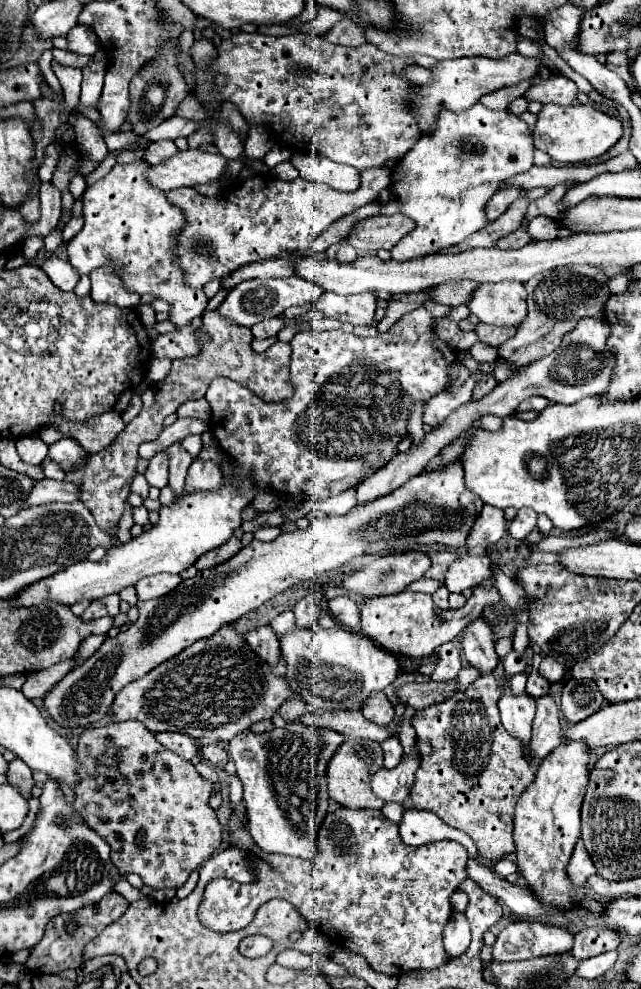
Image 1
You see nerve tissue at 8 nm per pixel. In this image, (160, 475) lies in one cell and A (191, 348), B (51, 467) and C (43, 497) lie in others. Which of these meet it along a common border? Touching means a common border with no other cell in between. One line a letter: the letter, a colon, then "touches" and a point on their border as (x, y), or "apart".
A: apart
B: apart
C: apart

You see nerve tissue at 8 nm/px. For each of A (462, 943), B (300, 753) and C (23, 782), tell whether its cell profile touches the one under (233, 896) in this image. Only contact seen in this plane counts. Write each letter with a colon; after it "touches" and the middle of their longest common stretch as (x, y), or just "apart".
A: touches (442, 937)
B: touches (285, 854)
C: apart

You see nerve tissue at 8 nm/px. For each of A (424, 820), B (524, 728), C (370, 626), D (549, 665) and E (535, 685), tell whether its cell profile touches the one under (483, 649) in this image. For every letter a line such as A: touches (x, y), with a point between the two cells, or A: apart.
A: apart
B: touches (495, 666)
C: touches (468, 625)
D: apart
E: apart

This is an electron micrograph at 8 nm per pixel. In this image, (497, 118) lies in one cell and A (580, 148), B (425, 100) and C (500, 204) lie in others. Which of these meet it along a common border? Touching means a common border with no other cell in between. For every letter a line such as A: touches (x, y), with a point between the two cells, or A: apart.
A: touches (532, 140)
B: touches (450, 112)
C: touches (487, 202)

